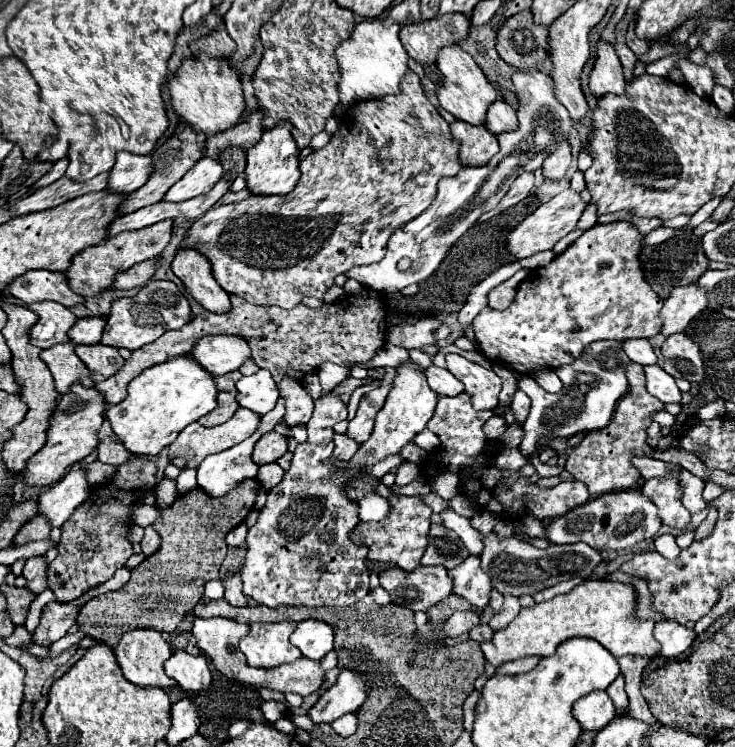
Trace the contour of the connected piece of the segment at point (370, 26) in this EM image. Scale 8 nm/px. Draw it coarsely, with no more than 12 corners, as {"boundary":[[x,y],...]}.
{"boundary":[[359,22],[335,48],[339,102],[399,94],[399,26]]}

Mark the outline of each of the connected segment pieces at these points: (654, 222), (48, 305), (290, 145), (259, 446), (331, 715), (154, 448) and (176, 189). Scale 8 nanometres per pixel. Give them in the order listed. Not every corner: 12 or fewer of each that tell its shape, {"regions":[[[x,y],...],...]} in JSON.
{"regions":[[[639,216],[625,218],[631,226],[635,226],[641,234],[651,232],[661,226],[657,218]],[[55,302],[27,304],[39,314],[31,342],[69,342],[77,316]],[[291,124],[247,150],[251,194],[283,196],[299,182]],[[265,434],[253,450],[255,464],[277,462],[287,452],[287,436]],[[343,670],[307,712],[333,722],[365,702],[367,684]],[[191,356],[151,366],[105,410],[131,454],[155,456],[217,406]],[[203,156],[165,200],[201,196],[221,178],[215,158]]]}

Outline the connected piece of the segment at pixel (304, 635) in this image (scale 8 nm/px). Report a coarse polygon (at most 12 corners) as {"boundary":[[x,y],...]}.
{"boundary":[[303,620],[291,642],[309,660],[333,650],[333,628]]}

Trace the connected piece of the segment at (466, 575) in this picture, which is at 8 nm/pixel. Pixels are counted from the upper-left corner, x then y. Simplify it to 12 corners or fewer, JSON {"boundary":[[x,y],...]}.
{"boundary":[[479,556],[449,572],[453,592],[483,610],[491,598],[491,578]]}

